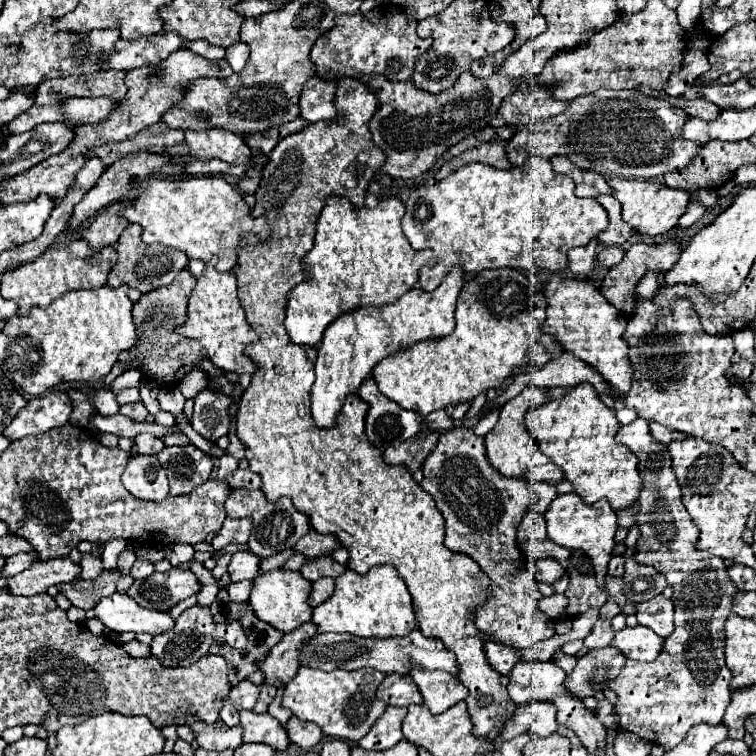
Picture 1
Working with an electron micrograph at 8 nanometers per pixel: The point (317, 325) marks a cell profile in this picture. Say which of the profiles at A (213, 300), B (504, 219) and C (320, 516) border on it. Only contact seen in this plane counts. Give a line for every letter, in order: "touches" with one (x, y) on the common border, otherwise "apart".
A: apart
B: touches (412, 246)
C: touches (305, 274)

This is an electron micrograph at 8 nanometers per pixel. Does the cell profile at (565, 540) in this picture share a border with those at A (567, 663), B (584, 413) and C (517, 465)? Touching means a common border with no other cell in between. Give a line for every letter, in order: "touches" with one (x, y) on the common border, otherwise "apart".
A: apart
B: touches (595, 501)
C: apart

